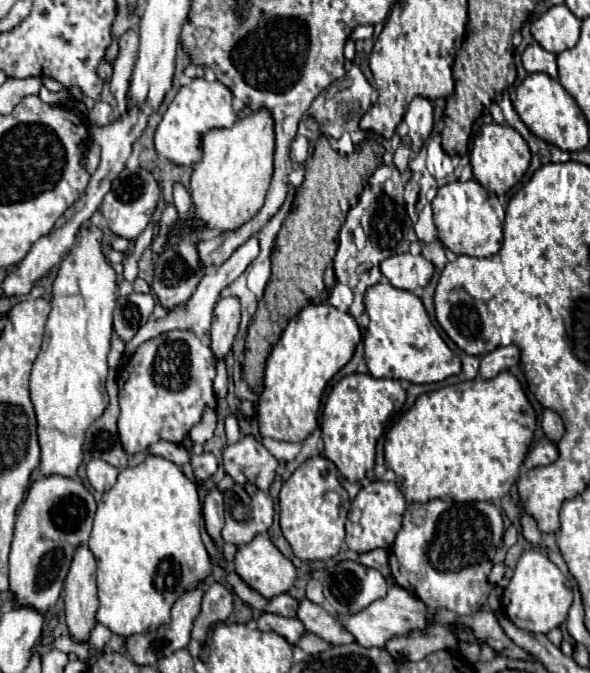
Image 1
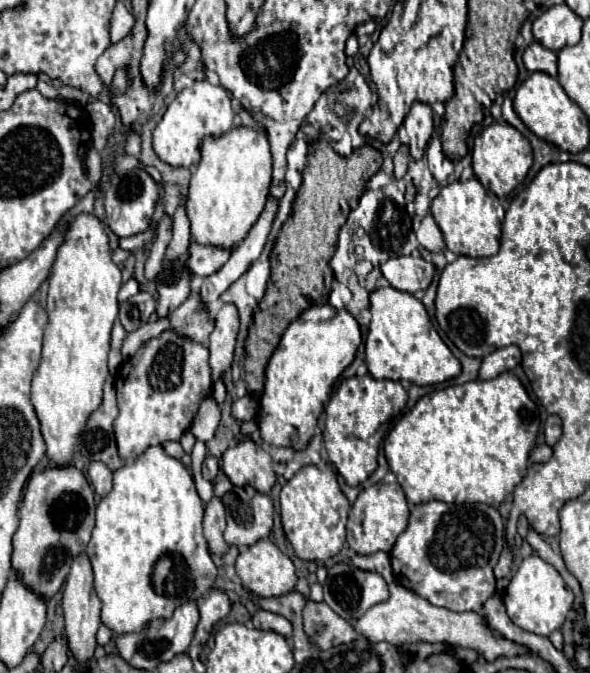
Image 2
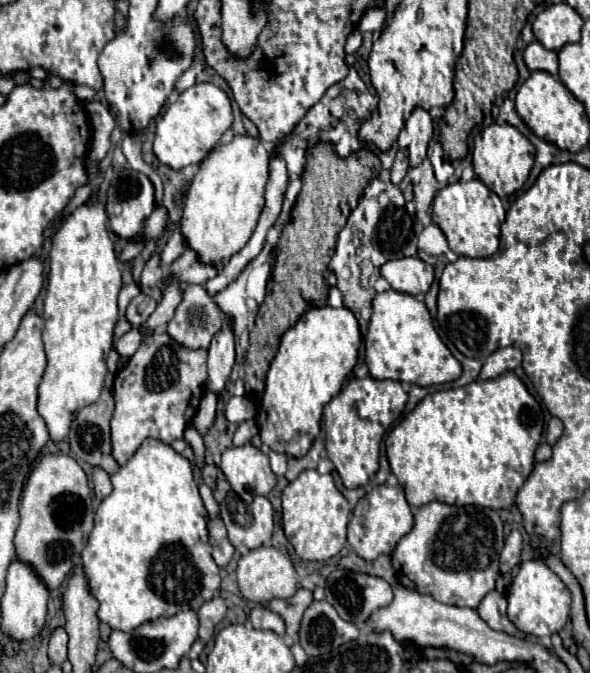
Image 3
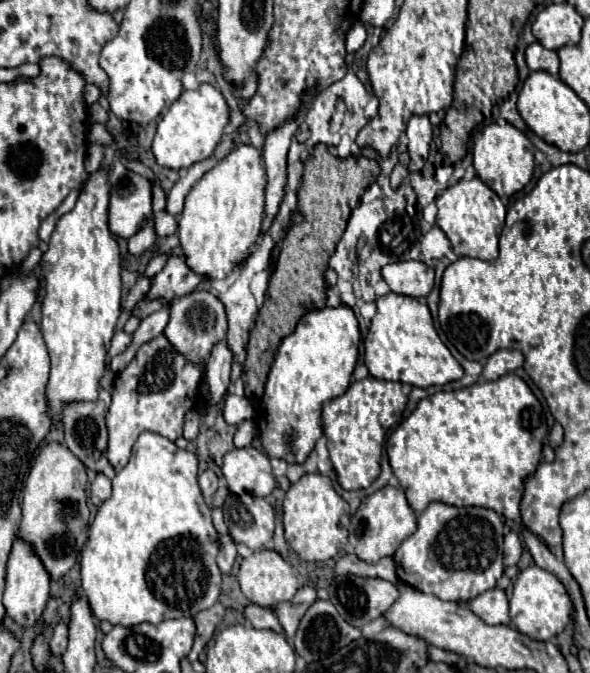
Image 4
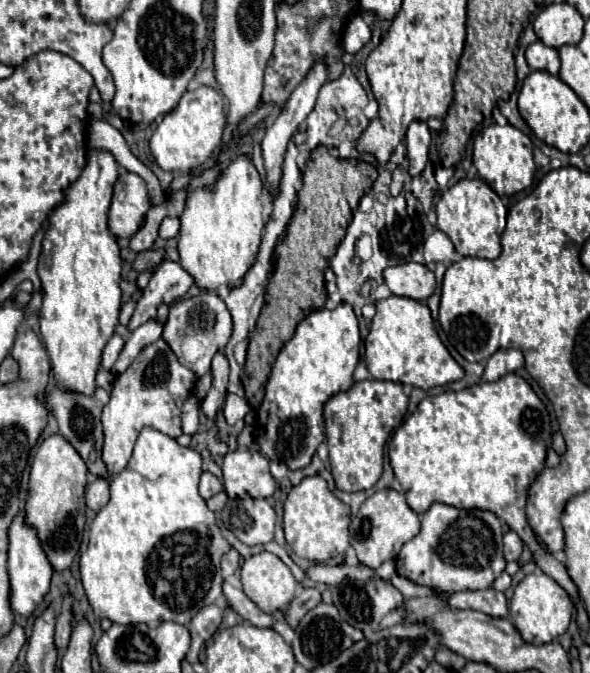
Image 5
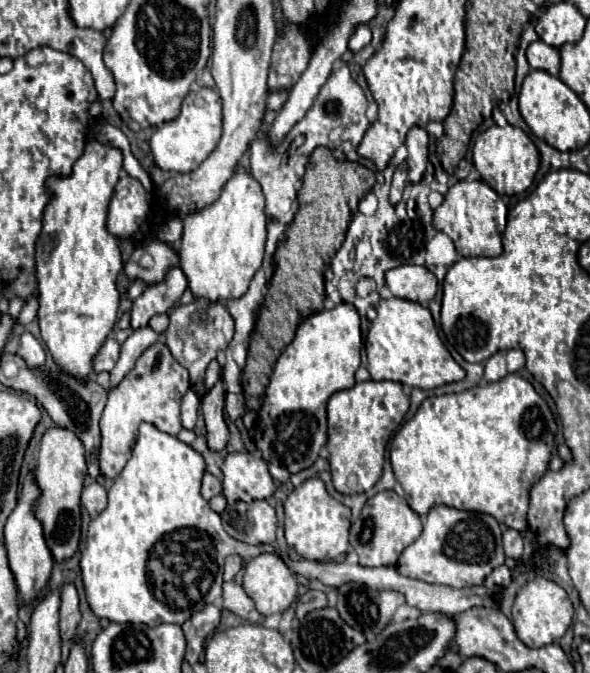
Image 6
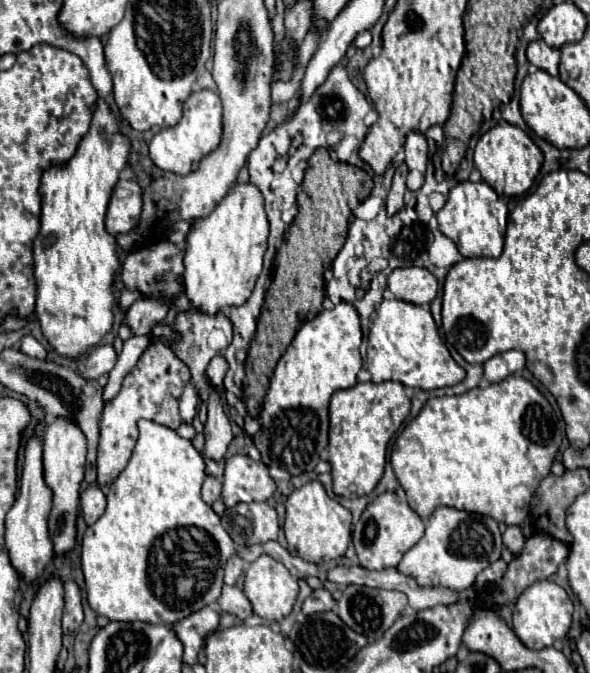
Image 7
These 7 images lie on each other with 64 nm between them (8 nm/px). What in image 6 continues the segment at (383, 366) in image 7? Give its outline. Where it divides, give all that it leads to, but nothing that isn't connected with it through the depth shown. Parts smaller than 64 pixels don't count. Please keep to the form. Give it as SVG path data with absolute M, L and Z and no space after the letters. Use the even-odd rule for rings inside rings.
M390 298L380 300L376 312L378 316L372 322L366 338L366 368L372 374L372 380L394 380L414 388L430 390L450 382L458 382L466 376L466 372L454 362L448 348L442 344L428 308L418 302Z

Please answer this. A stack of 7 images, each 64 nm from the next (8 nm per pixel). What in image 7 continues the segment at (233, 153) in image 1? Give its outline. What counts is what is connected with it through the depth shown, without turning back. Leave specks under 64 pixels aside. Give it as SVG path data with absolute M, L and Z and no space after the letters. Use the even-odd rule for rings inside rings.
M236 184L222 198L222 202L214 208L214 212L208 218L194 222L192 234L188 234L188 242L184 250L186 252L184 254L184 266L186 266L184 292L190 300L190 308L214 316L232 306L242 306L250 298L256 286L256 280L262 272L262 256L266 252L266 242L268 242L268 220L262 206L262 194L252 184L244 184L244 186Z

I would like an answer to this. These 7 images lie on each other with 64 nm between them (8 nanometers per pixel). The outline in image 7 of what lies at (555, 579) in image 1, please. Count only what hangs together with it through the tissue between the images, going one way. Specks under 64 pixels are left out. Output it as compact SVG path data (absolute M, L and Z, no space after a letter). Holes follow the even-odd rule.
M540 580L534 582L528 590L520 594L516 600L516 612L514 612L514 634L524 642L524 646L532 650L540 650L546 646L552 646L556 640L562 640L572 624L572 600L564 592L562 586L558 586L552 580Z

